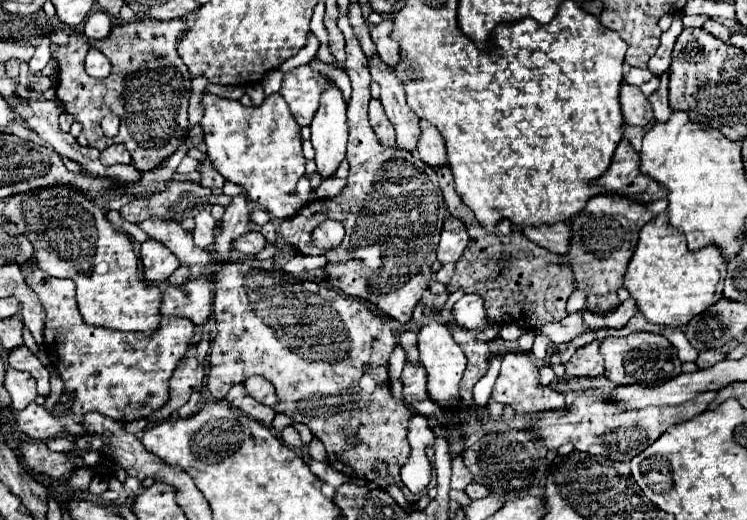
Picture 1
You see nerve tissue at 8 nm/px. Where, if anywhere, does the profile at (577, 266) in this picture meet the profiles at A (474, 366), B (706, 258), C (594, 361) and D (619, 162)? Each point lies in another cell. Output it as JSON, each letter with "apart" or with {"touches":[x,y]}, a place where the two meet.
{"A":"apart","B":{"touches":[633,249]},"C":"apart","D":{"touches":[625,196]}}

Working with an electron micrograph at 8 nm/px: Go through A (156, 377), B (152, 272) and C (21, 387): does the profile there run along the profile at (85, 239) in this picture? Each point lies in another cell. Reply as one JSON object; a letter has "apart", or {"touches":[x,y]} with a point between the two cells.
{"A":{"touches":[99,325]},"B":{"touches":[142,269]},"C":"apart"}

